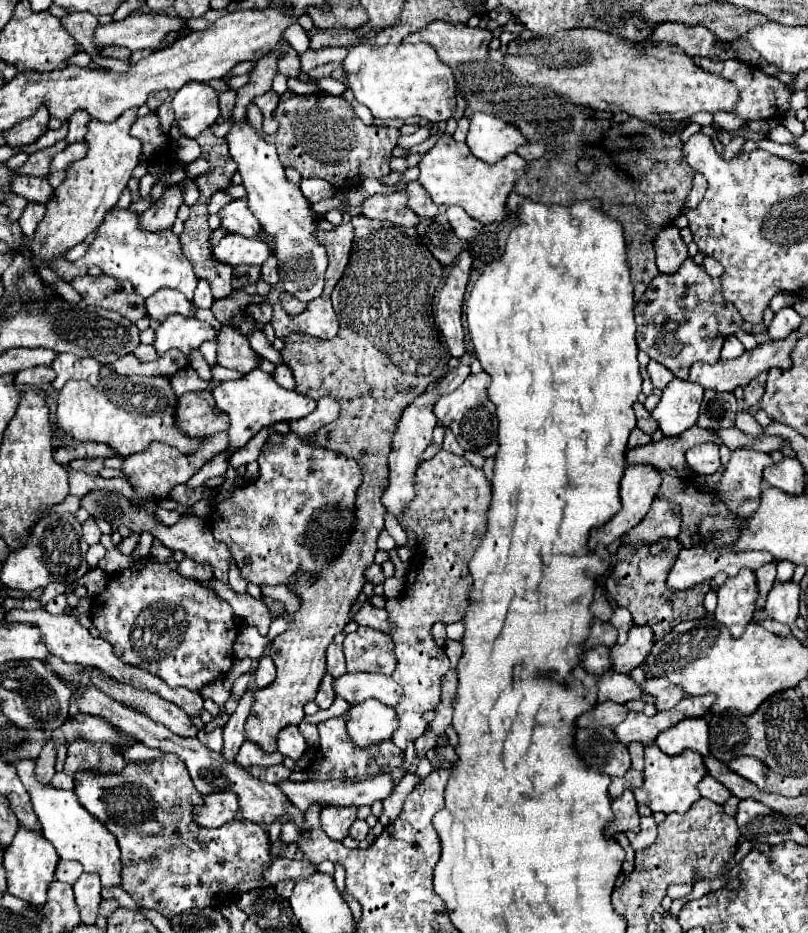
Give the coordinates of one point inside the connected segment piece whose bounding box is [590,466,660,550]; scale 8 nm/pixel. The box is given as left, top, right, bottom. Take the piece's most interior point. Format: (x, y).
(639, 485)

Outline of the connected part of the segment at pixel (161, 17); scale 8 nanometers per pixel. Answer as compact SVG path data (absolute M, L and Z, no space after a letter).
M130 14L120 22L110 22L106 26L98 26L92 42L98 48L104 46L126 46L128 50L144 50L144 48L160 48L164 36L172 30L180 32L184 28L184 20L170 18L166 14Z

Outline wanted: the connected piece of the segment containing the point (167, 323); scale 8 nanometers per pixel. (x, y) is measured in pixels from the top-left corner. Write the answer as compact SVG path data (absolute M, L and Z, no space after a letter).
M168 316L156 330L154 348L158 354L166 350L180 350L186 358L190 358L192 350L196 350L202 342L214 340L216 330L198 318L184 318L184 316Z

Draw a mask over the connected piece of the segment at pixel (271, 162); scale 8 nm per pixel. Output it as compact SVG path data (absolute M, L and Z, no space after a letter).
M232 120L232 128L226 134L232 160L238 164L238 174L242 176L242 186L246 188L246 200L252 214L258 218L262 228L274 236L274 256L278 258L280 278L284 280L286 292L294 294L298 300L310 302L322 294L324 272L328 266L326 250L316 240L316 214L308 208L308 200L302 196L300 188L288 184L282 174L282 164L276 154L276 144L266 142L260 134L244 120Z

